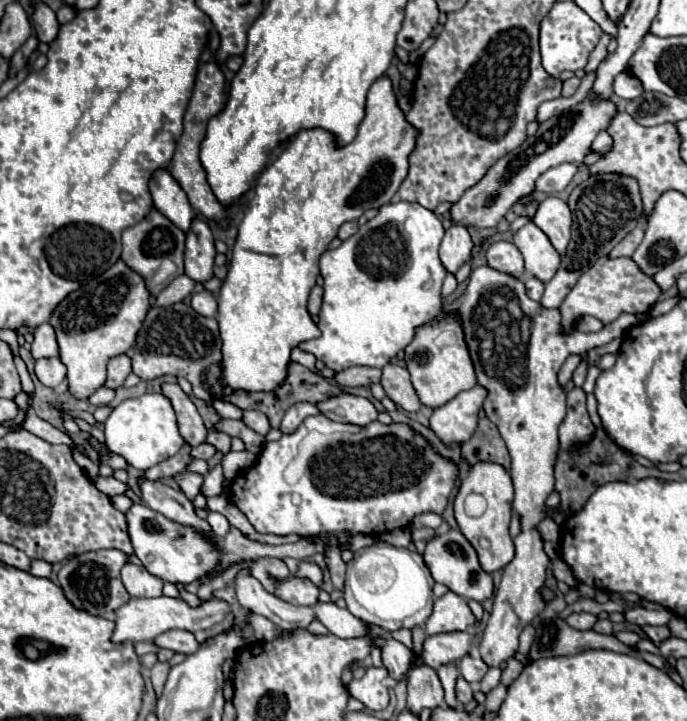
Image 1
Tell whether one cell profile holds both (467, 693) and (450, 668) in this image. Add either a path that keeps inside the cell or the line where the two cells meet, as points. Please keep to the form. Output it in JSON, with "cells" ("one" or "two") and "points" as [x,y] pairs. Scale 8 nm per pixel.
{"cells":"two","points":[[460,676],[457,679],[456,684],[456,696],[459,700],[460,705]]}

